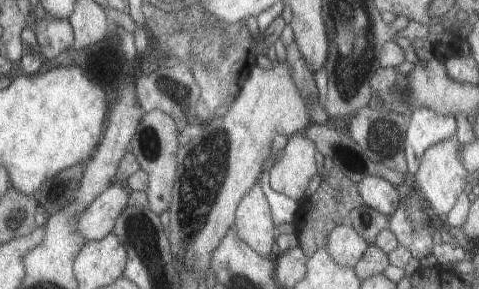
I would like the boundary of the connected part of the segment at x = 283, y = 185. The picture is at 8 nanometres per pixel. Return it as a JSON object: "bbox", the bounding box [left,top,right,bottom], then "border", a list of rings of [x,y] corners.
{"bbox":[270,134,320,200],"border":[[[304,134],[290,136],[284,146],[284,156],[270,168],[270,186],[294,200],[304,198],[304,190],[316,174],[314,156],[320,146]]]}

